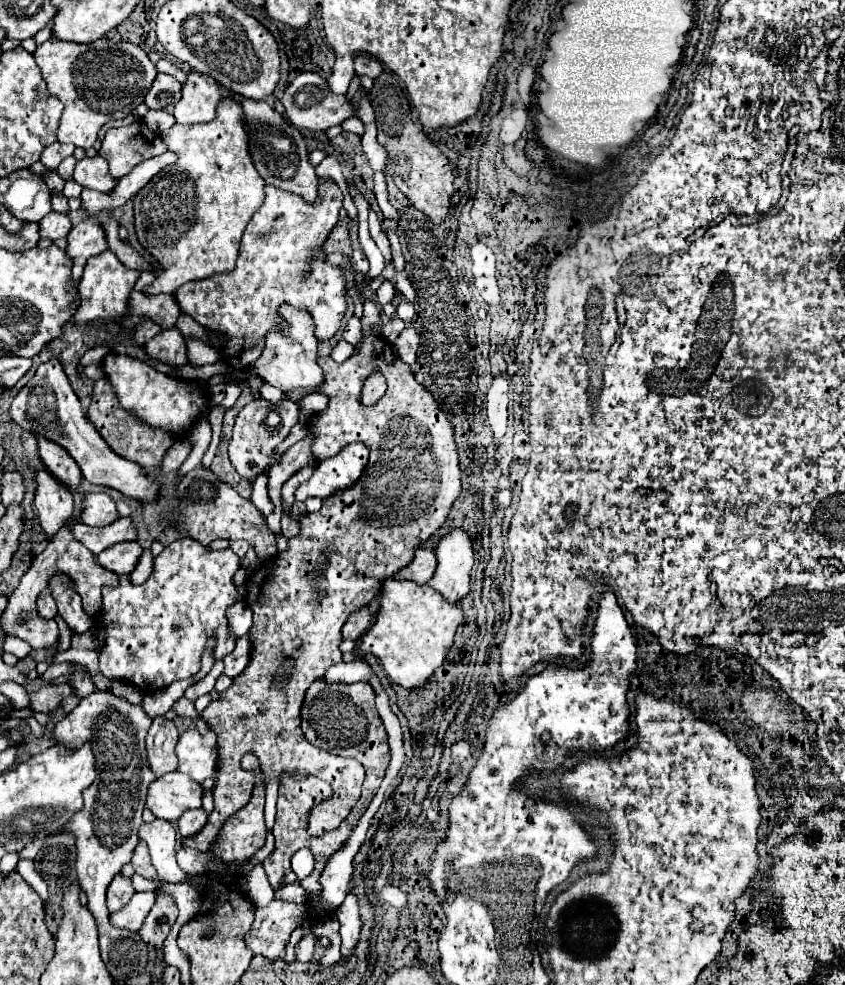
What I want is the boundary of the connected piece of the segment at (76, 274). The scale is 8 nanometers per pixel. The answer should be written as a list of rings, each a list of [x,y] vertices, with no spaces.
[[[92,220],[80,222],[76,228],[70,230],[66,254],[72,258],[72,286],[76,288],[82,278],[82,270],[88,262],[90,256],[96,256],[106,250],[106,240],[104,240],[104,230],[102,226],[94,224]]]

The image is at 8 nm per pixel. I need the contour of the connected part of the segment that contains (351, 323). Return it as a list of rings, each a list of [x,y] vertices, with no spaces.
[[[350,318],[348,320],[348,324],[346,324],[344,332],[342,332],[342,338],[346,342],[350,342],[350,344],[358,342],[358,338],[360,338],[360,320],[358,318]]]

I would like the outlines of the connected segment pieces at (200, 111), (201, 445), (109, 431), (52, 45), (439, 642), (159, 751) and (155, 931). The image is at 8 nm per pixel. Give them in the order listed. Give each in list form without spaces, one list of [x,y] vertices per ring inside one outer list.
[[[192,70],[182,84],[182,98],[174,108],[174,118],[180,124],[210,122],[216,116],[216,104],[220,100],[220,86],[210,82],[208,76]]]
[[[203,418],[192,428],[187,439],[192,443],[193,448],[187,459],[179,468],[180,476],[184,476],[194,468],[201,465],[202,458],[212,439],[212,427],[207,418]]]
[[[105,378],[94,383],[87,415],[114,452],[126,460],[140,464],[142,468],[156,468],[158,462],[162,462],[162,454],[174,444],[170,434],[162,434],[160,430],[150,430],[144,422],[138,422],[138,418],[132,418],[130,414],[126,414],[126,410],[118,406],[118,400],[114,398],[114,390],[110,390],[110,384]]]
[[[52,38],[36,48],[34,58],[42,70],[48,92],[62,100],[66,106],[57,130],[58,142],[82,148],[90,148],[96,142],[98,130],[106,122],[132,114],[136,106],[144,102],[144,96],[158,74],[156,66],[142,48],[122,40],[112,42],[102,38],[90,46],[78,46]]]
[[[398,578],[382,580],[376,600],[380,608],[376,610],[374,624],[366,636],[362,636],[358,653],[364,656],[372,652],[378,656],[392,682],[404,688],[422,686],[444,662],[454,642],[456,628],[462,622],[460,606],[446,602],[428,584],[416,584],[412,580]]]
[[[164,716],[154,718],[146,736],[146,750],[148,750],[148,762],[156,776],[176,770],[178,766],[178,758],[174,752],[176,742],[178,742],[178,730],[174,722],[166,720]]]
[[[158,882],[158,898],[156,898],[156,904],[154,908],[150,910],[150,914],[146,916],[142,928],[138,930],[138,934],[142,936],[142,940],[148,944],[148,946],[154,946],[156,950],[162,948],[162,942],[166,940],[172,924],[176,922],[176,916],[178,916],[178,908],[176,908],[176,902],[172,900],[172,896],[168,896],[166,892],[162,892],[160,888],[160,882]]]

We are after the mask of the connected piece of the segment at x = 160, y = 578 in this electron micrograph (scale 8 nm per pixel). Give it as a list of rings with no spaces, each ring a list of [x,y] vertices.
[[[180,538],[154,558],[154,570],[144,584],[134,584],[128,574],[120,574],[114,588],[102,586],[102,608],[98,614],[98,626],[104,630],[100,634],[100,640],[104,642],[98,664],[100,672],[106,678],[130,682],[142,694],[150,694],[174,680],[186,680],[198,674],[206,642],[212,636],[216,638],[212,656],[214,660],[224,660],[224,656],[234,650],[234,638],[228,634],[226,610],[238,602],[238,592],[232,582],[232,576],[238,570],[236,562],[240,562],[240,558],[232,548],[210,550],[194,538]]]

